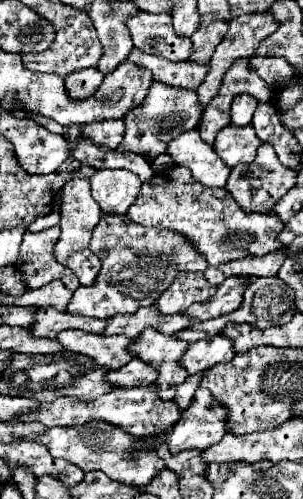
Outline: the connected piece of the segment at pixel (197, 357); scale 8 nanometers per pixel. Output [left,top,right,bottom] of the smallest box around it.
[179,336,233,374]

